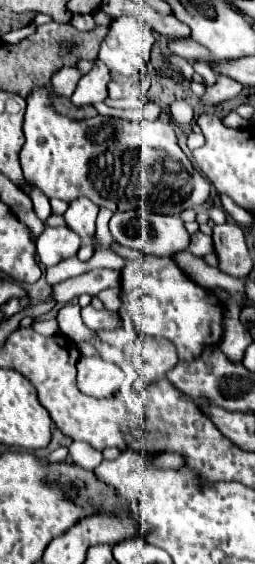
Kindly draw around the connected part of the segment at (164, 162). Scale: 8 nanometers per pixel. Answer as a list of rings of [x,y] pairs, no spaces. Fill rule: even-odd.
[[[61,68],[51,78],[51,88],[39,88],[27,100],[25,144],[19,154],[27,182],[39,186],[51,199],[70,202],[80,196],[89,198],[111,212],[151,208],[159,202],[161,214],[181,214],[187,208],[207,202],[211,184],[193,168],[191,160],[177,144],[173,128],[161,120],[129,122],[121,118],[95,116],[89,120],[69,120],[59,116],[41,96],[71,96],[81,74],[77,68]]]

